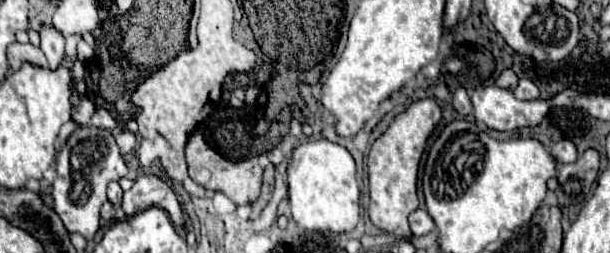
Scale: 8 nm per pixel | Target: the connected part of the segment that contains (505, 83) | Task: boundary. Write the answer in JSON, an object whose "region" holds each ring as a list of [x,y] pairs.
{"region":[[[506,69],[506,71],[502,71],[502,73],[500,73],[500,77],[496,79],[496,85],[498,85],[498,87],[504,87],[504,89],[514,91],[514,89],[516,89],[516,85],[518,85],[518,77],[516,77],[516,73],[514,73],[514,71]]]}

